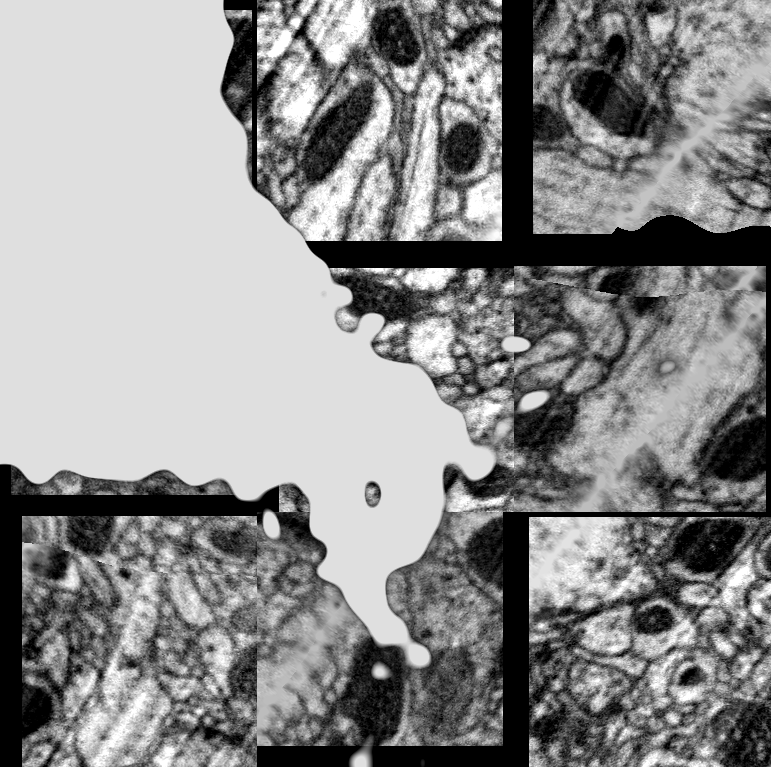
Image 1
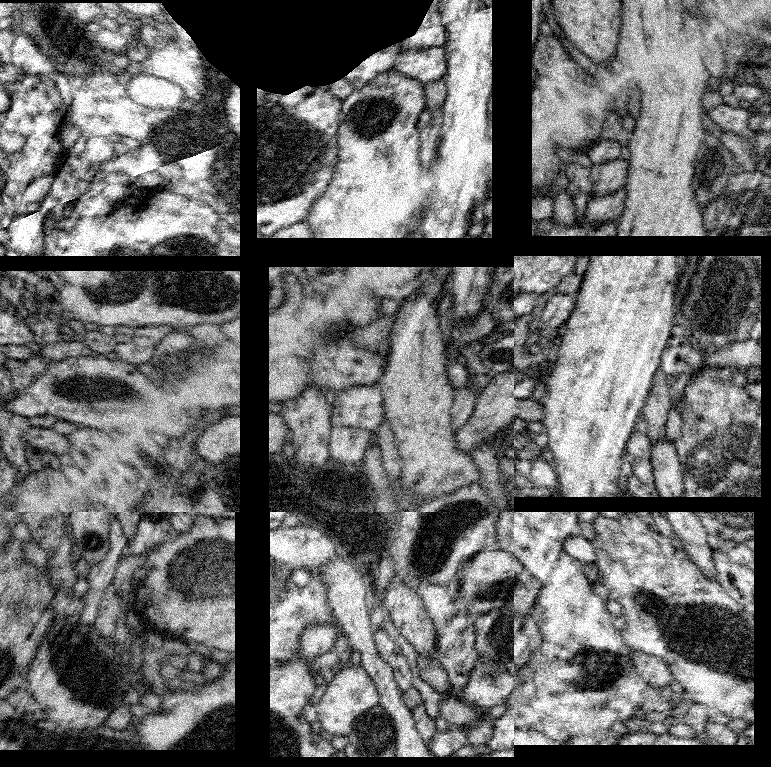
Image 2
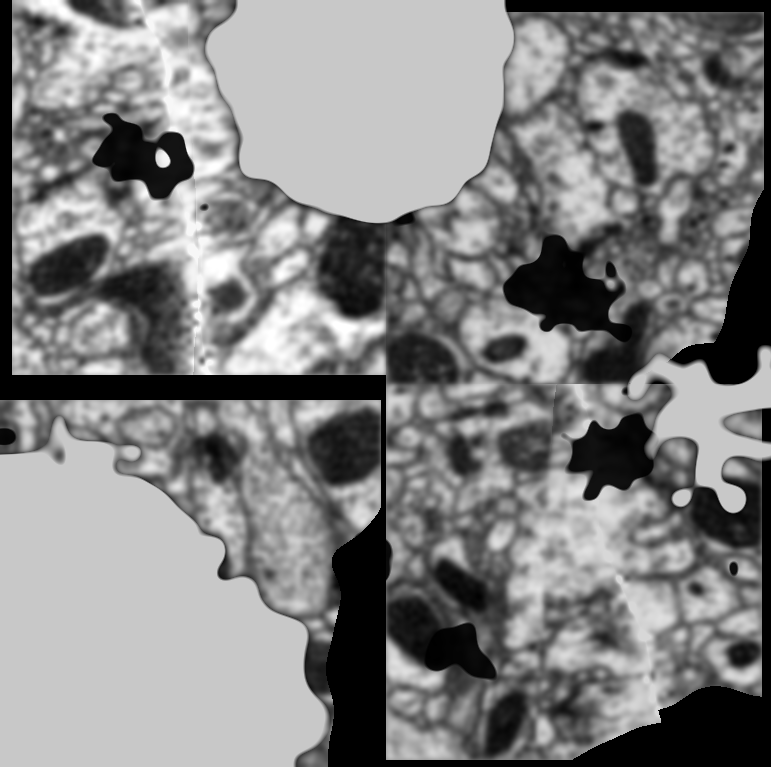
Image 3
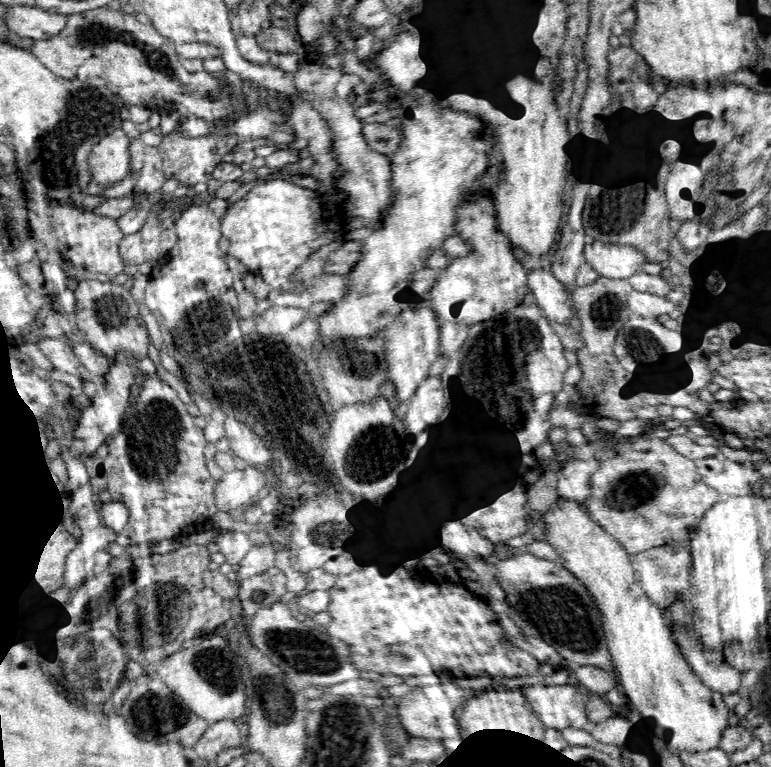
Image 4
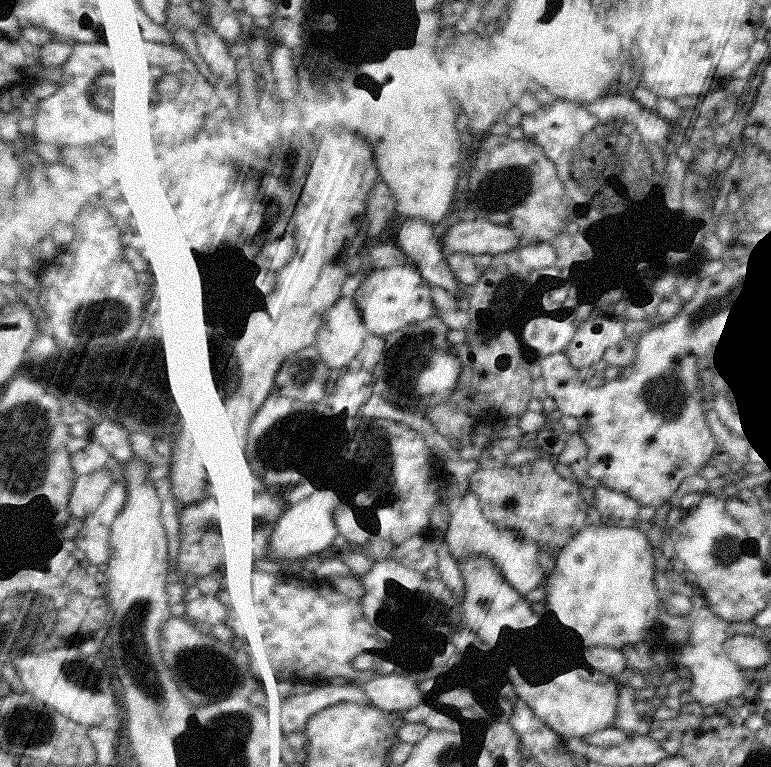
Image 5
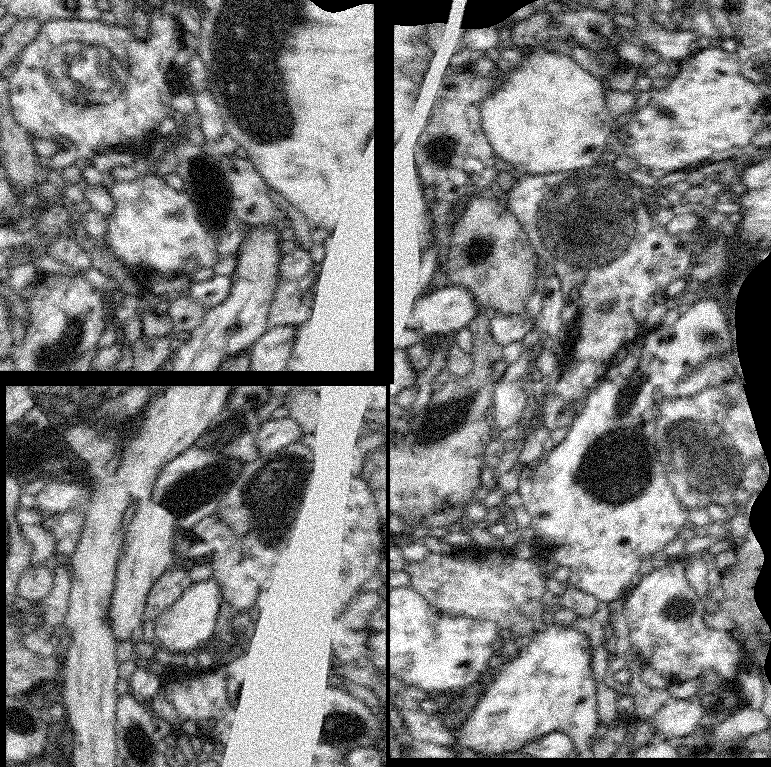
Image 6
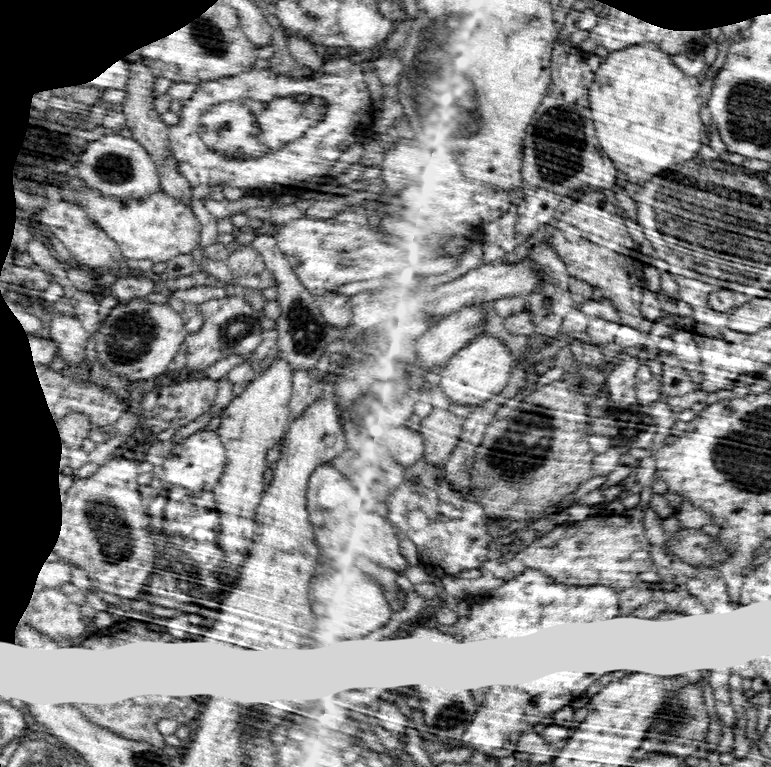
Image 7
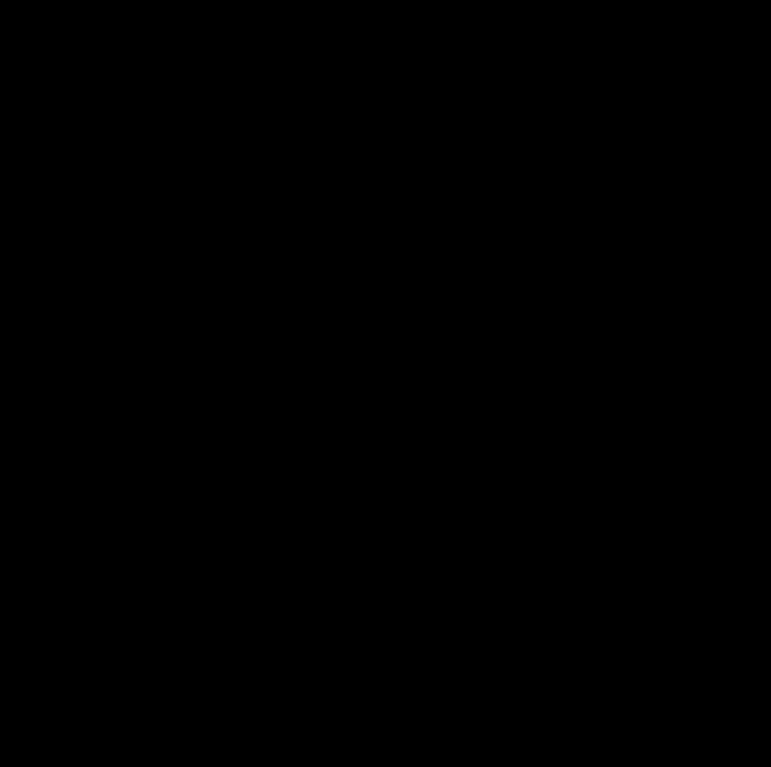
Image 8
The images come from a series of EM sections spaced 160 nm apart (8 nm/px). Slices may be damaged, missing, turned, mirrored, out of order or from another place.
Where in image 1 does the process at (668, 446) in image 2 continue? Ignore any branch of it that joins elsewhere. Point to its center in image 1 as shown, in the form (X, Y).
(194, 610)

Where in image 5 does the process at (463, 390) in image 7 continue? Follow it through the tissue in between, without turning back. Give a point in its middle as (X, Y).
(390, 298)

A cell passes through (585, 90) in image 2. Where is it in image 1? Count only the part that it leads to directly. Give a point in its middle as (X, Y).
(469, 73)

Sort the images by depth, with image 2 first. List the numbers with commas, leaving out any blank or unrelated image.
2, 1, 3, 4, 5, 6, 7

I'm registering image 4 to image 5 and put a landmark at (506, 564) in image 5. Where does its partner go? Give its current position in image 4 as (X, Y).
(631, 562)

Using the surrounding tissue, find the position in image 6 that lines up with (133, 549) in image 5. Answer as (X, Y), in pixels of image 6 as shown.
(88, 617)

